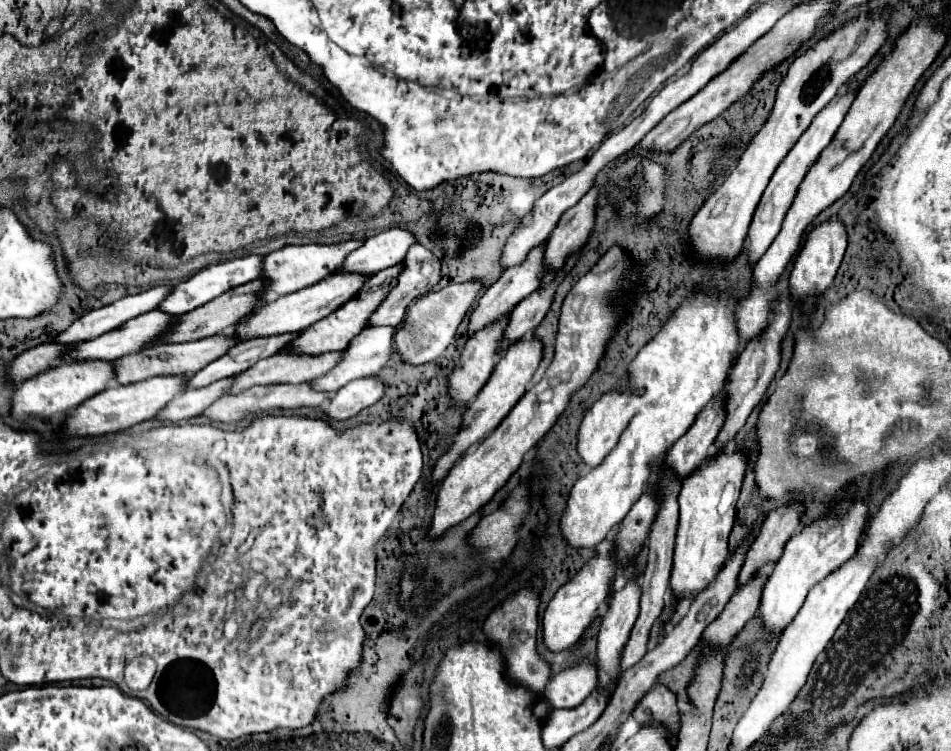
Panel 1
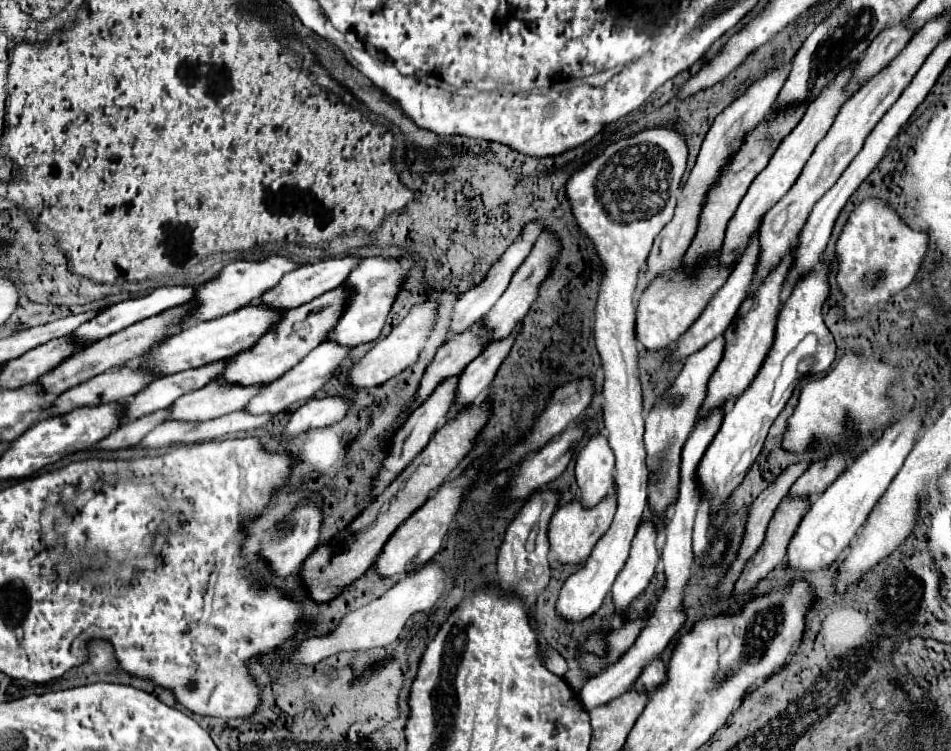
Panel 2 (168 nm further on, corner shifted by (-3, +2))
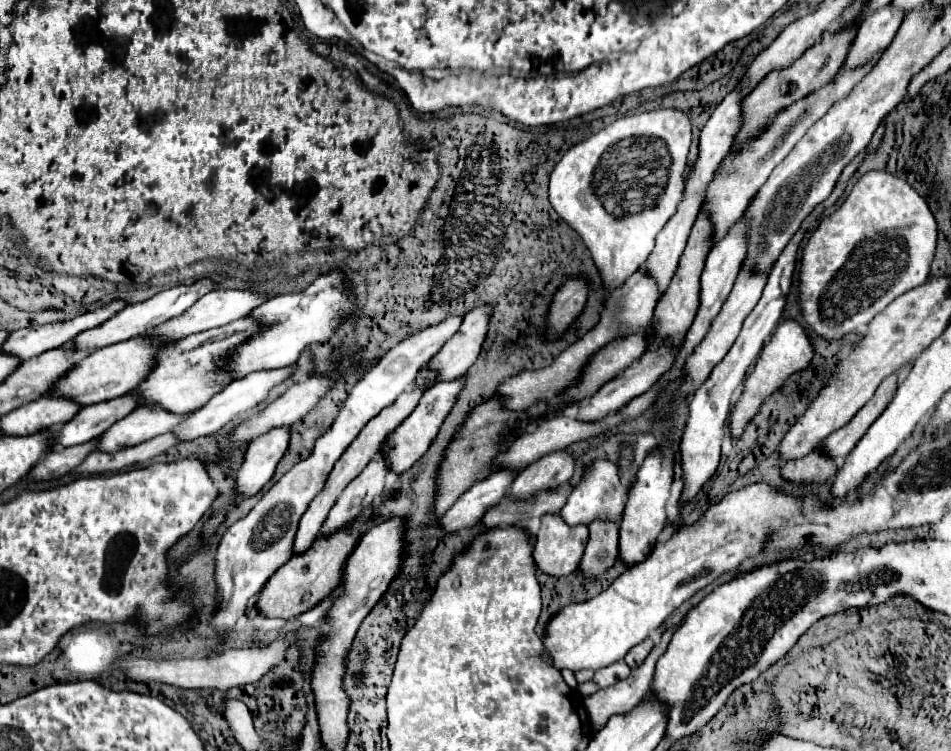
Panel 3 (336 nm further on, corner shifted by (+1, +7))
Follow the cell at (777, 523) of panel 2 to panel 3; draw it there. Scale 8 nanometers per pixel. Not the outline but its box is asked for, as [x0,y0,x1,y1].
[781,446,837,482]

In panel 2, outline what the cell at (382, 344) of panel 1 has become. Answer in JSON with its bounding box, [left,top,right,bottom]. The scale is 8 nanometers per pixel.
[245,343,353,413]

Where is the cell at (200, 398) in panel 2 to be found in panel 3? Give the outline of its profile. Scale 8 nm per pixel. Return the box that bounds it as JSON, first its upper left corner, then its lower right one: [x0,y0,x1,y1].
[95,408,185,452]

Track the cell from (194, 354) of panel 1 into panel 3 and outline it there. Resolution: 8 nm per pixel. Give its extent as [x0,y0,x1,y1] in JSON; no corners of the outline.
[1,396,81,436]

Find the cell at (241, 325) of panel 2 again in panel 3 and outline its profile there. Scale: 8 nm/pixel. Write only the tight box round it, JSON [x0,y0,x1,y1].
[49,336,161,406]

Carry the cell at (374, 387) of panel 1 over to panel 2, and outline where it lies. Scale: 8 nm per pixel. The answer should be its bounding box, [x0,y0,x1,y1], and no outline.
[285,397,353,435]

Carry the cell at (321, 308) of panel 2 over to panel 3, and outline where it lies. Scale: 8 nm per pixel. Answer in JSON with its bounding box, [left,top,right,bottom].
[131,318,257,414]

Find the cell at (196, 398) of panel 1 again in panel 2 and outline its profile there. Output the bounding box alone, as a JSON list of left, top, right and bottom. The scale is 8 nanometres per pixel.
[97,407,169,449]

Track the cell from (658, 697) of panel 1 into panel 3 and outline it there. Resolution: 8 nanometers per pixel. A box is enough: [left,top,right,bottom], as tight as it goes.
[625,638,653,668]

